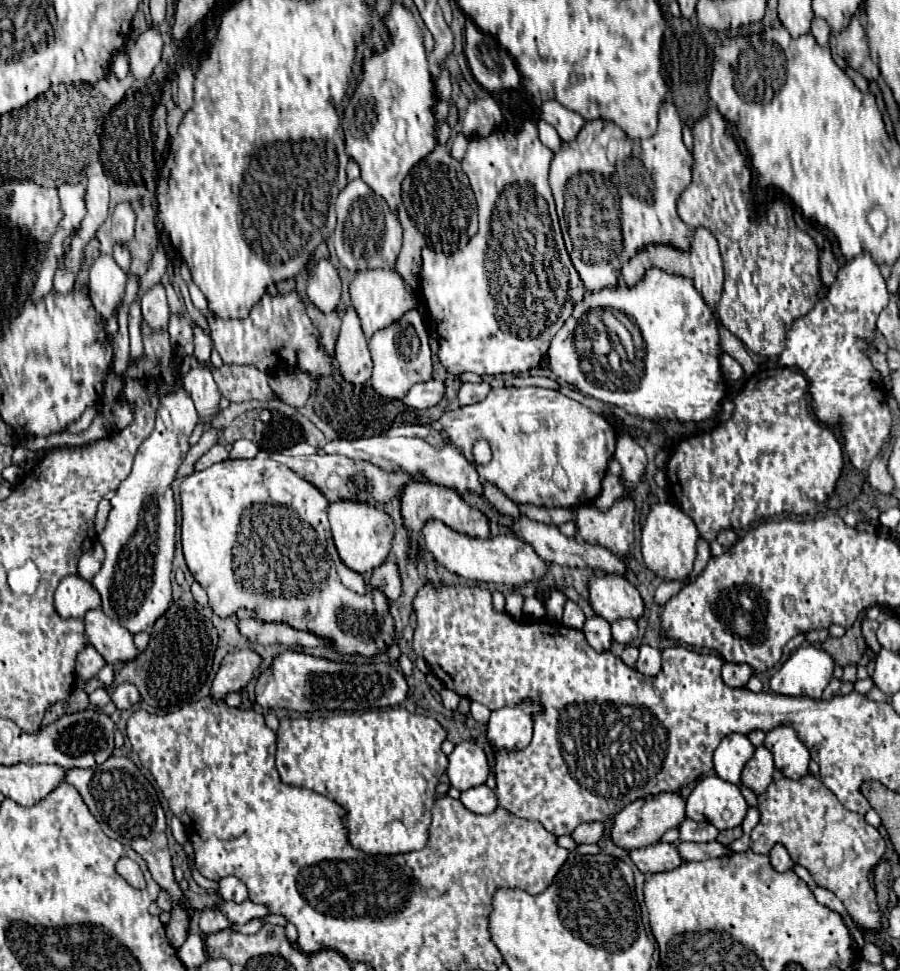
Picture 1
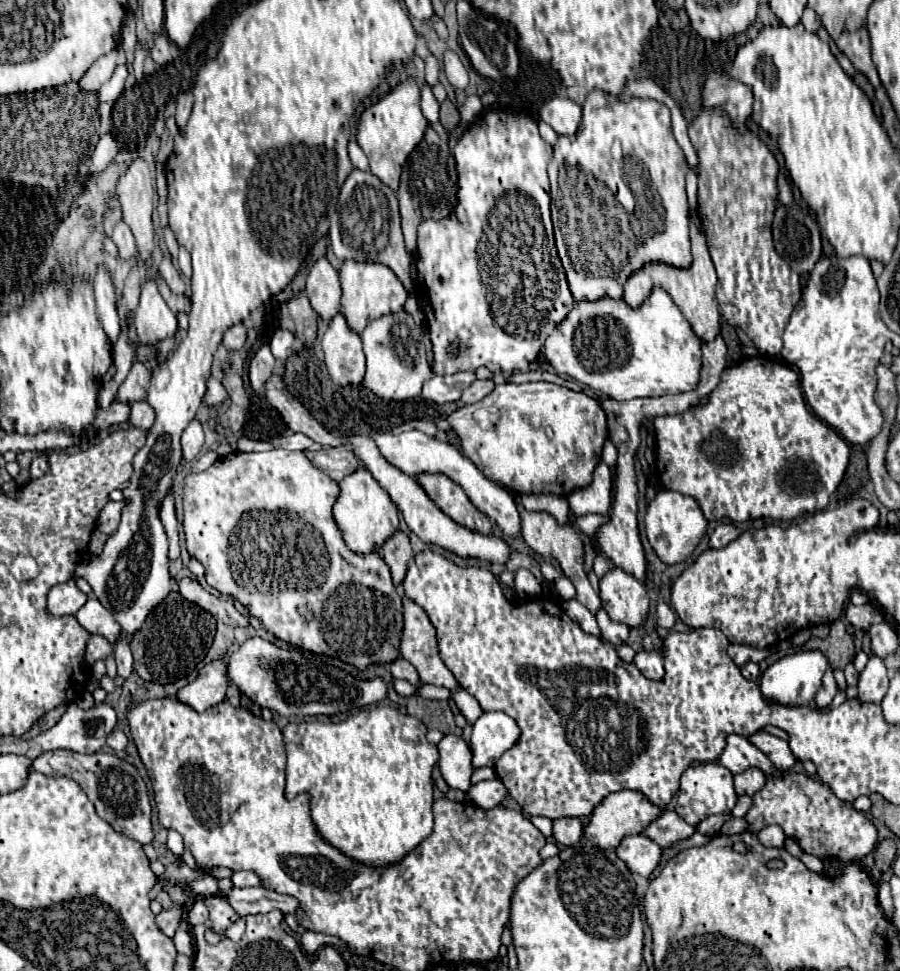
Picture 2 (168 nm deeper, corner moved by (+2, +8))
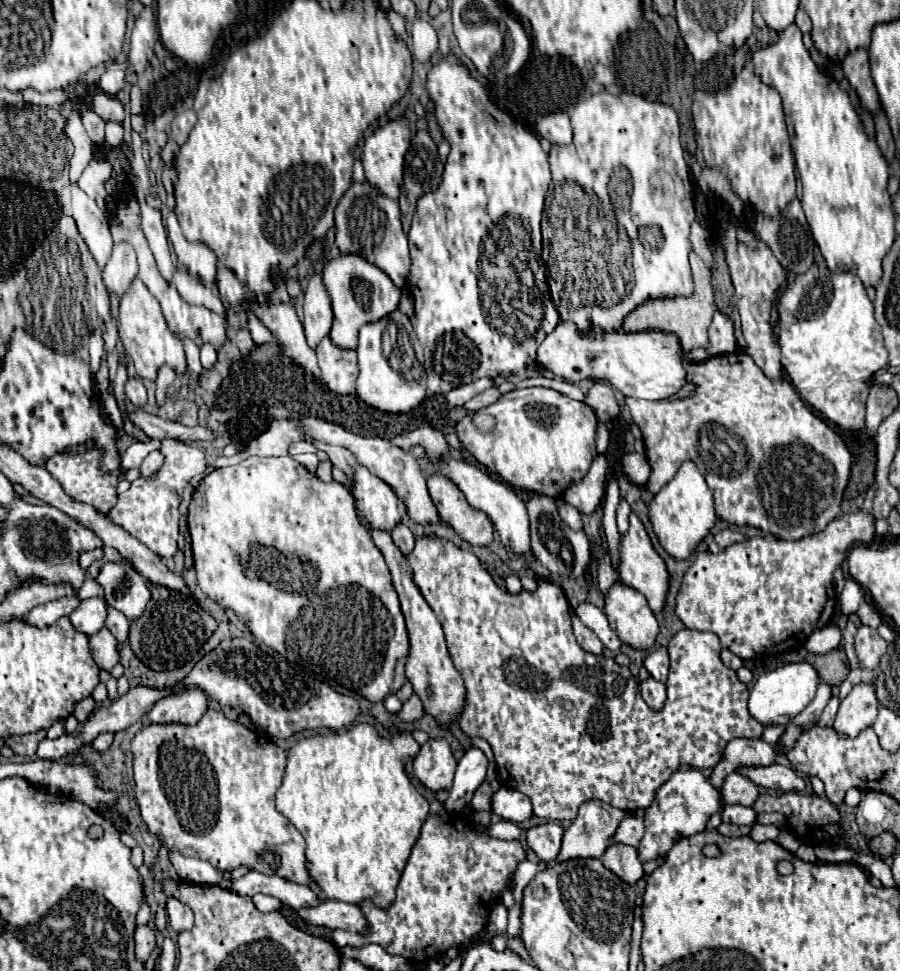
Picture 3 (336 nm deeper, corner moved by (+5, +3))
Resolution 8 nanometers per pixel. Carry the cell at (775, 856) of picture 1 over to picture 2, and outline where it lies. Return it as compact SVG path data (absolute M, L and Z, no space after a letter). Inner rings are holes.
M767 825L757 833L757 839L765 845L765 847L783 847L785 841L785 833L779 825Z

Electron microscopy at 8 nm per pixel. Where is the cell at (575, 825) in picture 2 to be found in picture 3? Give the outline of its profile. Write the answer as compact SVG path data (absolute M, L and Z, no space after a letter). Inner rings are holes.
M546 822L546 824L534 826L526 832L526 844L530 850L534 850L538 854L540 860L552 862L552 860L556 860L556 856L560 852L562 836L564 836L564 828L560 824Z

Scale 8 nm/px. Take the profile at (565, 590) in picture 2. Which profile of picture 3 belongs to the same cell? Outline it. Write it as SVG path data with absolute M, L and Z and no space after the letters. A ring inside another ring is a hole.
M580 602L576 608L574 608L576 616L590 628L594 630L594 634L602 640L602 644L612 650L612 652L618 652L622 642L620 638L616 636L616 632L608 626L608 620L604 616L604 612L600 608L596 608L592 602Z

